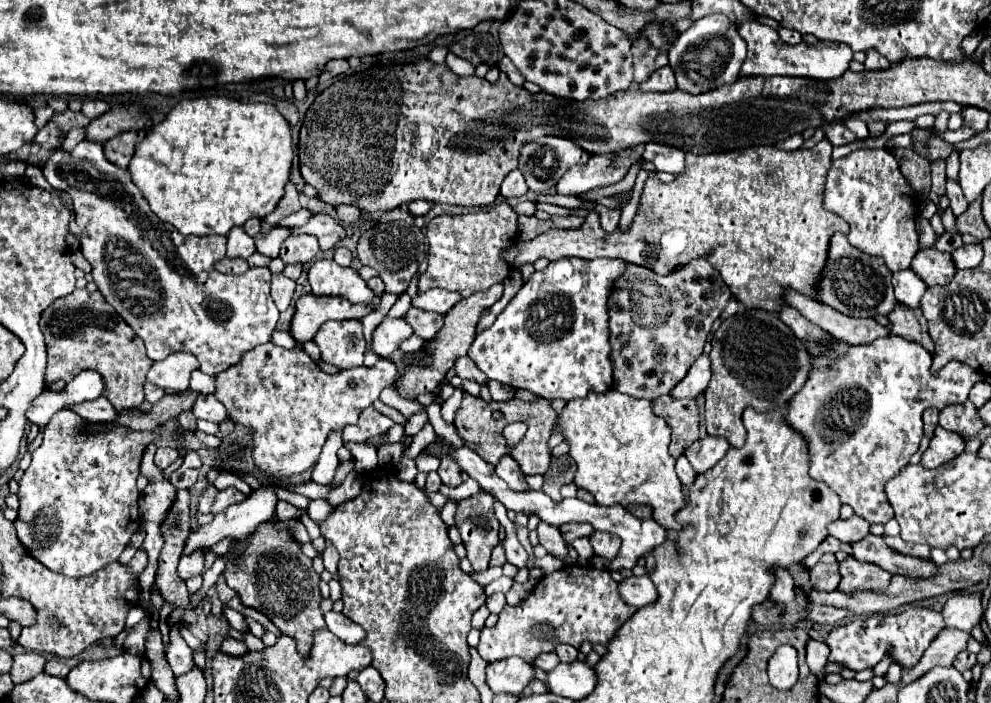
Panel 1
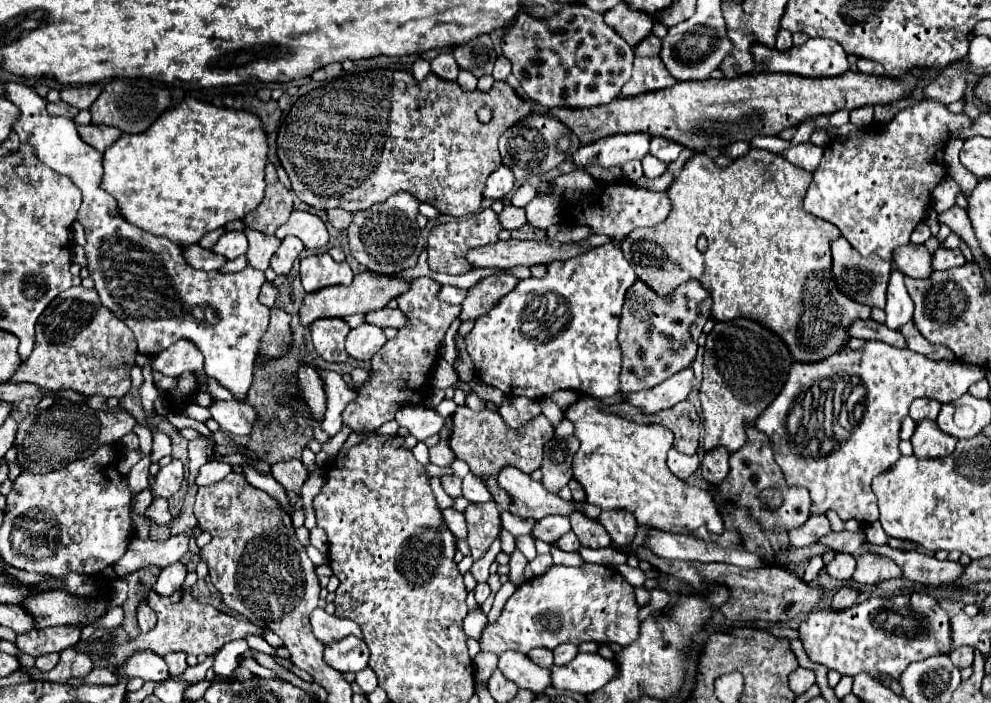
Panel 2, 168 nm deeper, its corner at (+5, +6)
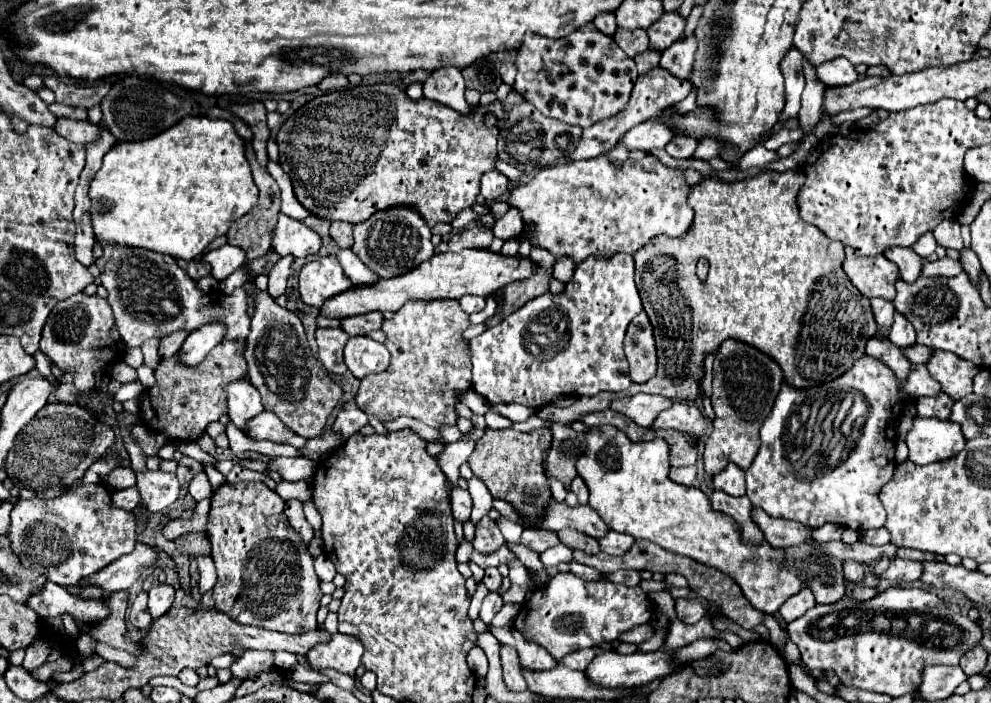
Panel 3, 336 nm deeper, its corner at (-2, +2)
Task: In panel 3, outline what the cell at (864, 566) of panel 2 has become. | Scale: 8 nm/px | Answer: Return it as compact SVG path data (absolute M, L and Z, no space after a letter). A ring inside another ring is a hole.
M894 558L888 566L886 572L880 574L880 578L886 578L894 584L912 584L920 578L922 574L922 564L920 562L912 562L912 560L900 560L900 558Z

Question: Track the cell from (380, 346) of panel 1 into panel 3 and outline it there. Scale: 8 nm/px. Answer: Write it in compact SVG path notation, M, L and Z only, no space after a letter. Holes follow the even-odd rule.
M352 336L344 348L344 360L348 370L356 378L364 378L368 374L386 370L390 362L390 352L384 344L368 336Z

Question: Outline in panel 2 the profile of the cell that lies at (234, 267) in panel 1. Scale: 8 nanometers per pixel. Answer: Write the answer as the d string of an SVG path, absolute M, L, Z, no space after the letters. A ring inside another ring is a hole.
M193 244L193 246L187 246L183 250L185 254L185 260L189 262L189 266L197 268L197 270L205 270L205 272L211 272L211 270L219 270L219 266L223 266L227 260L225 258L219 258L217 254L213 254L211 250L203 250L199 244Z

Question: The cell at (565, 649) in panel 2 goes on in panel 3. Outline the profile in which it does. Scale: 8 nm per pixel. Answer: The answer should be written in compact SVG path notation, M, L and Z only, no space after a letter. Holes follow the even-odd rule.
M588 648L588 650L574 650L572 654L568 654L566 658L560 660L560 664L568 670L584 670L588 666L588 662L592 662L594 658L594 650Z

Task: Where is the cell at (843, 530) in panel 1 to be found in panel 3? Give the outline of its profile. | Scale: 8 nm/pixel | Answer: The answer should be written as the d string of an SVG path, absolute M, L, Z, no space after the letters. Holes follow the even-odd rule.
M754 508L754 518L756 518L756 522L760 522L760 530L764 530L766 542L774 548L798 546L798 544L812 540L814 528L804 526L802 522L778 520L778 518L764 514L764 510L758 510L758 508Z

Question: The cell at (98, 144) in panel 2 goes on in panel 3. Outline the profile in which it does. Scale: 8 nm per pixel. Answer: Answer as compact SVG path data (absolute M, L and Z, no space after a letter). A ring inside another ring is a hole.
M58 118L58 124L56 124L56 132L60 136L64 136L66 140L74 142L74 144L82 144L82 146L88 146L92 142L96 142L100 138L100 126L98 124L92 124L88 120L80 122L80 120L68 120L68 118Z

